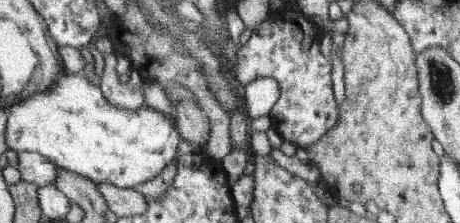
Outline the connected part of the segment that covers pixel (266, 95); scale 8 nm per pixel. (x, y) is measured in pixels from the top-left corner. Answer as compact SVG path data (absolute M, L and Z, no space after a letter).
M259 77L244 87L245 108L252 120L273 112L274 104L281 93L280 86L274 79Z

